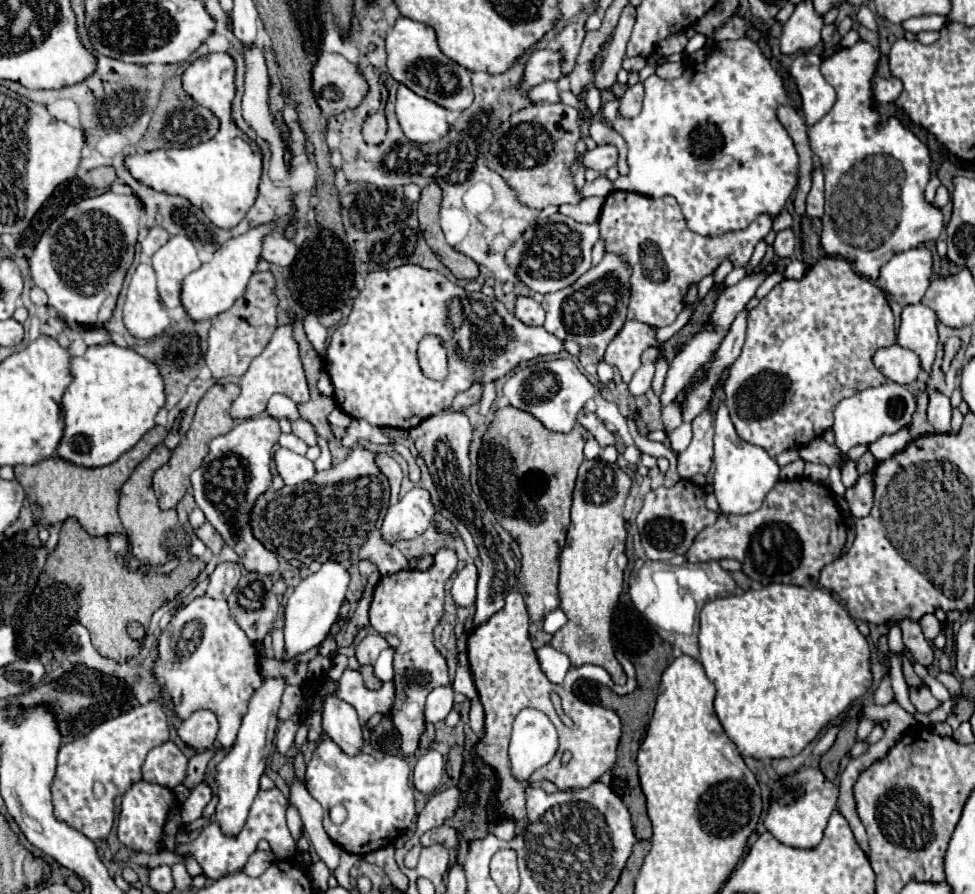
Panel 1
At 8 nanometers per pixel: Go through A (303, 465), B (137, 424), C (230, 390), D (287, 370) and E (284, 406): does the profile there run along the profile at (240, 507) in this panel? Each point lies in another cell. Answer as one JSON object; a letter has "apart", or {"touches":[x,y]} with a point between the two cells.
{"A":{"touches":[273,452]},"B":"apart","C":{"touches":[207,453]},"D":{"touches":[250,417]},"E":{"touches":[271,416]}}

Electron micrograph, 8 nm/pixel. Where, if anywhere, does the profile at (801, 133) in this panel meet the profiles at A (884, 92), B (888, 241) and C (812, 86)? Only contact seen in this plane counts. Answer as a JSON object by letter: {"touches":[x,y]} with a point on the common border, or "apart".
{"A":"apart","B":{"touches":[810,146]},"C":{"touches":[804,119]}}

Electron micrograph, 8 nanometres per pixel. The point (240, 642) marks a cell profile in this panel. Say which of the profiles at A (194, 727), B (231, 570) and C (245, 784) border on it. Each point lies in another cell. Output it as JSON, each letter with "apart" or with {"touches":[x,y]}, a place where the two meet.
{"A":{"touches":[211,711]},"B":{"touches":[214,597]},"C":{"touches":[244,715]}}

